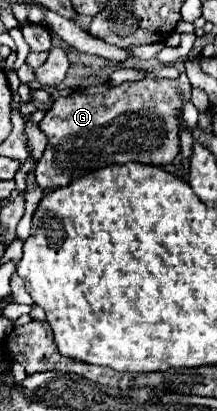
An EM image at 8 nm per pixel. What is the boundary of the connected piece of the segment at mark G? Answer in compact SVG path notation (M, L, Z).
M181 73L179 79L125 81L119 87L107 89L105 93L97 93L97 95L73 93L67 97L59 97L39 123L39 129L47 137L47 147L43 151L43 157L37 161L35 183L43 191L49 191L49 189L65 187L75 177L83 177L85 173L103 169L113 163L125 165L133 161L133 163L159 165L159 167L171 165L171 161L179 153L179 127L177 127L177 115L181 113L179 93L183 93L185 97L191 95L191 83L185 73Z

